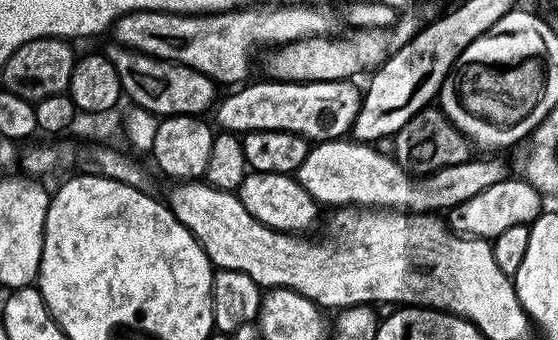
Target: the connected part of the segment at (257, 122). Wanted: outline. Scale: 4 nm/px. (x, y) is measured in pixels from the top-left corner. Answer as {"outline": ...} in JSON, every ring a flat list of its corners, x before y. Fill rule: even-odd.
{"outline":[[255,79,235,87,231,96,217,101,213,123,223,132,245,134,256,130,284,130,311,142,341,140,353,129,362,105,363,89,349,80,271,80]]}

